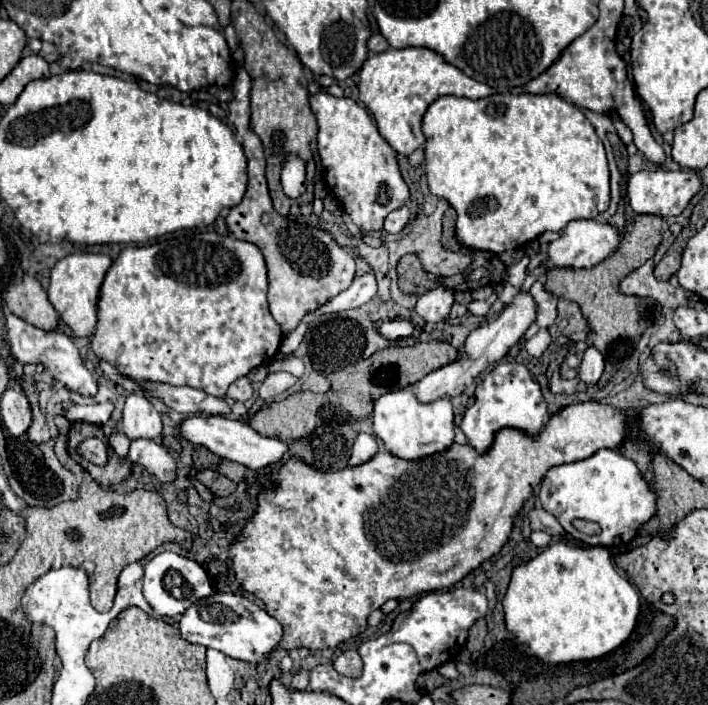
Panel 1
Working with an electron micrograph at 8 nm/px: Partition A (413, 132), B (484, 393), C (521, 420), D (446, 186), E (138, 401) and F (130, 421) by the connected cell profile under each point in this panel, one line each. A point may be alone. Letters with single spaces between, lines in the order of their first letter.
A
B C
D
E F

